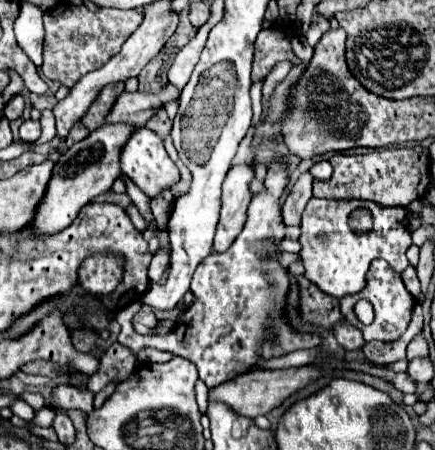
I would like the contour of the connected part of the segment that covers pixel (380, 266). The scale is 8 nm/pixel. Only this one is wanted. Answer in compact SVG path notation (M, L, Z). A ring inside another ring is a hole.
M375 259L371 263L369 273L367 273L367 285L365 285L363 291L359 291L355 295L347 295L347 297L341 299L341 309L343 309L343 315L345 315L347 323L351 323L353 327L357 327L363 333L365 341L395 341L395 339L399 339L403 335L403 331L407 329L409 321L411 321L413 307L415 307L415 299L405 289L405 285L401 281L401 275L397 275L395 271L391 271L389 263L383 261L383 259ZM359 299L367 299L373 305L373 309L375 309L375 321L371 325L363 325L357 319L355 311L353 311L353 305Z

